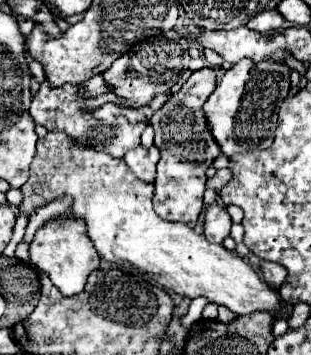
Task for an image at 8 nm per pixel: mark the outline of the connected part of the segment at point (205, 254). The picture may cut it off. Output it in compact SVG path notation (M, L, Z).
M50 132L46 138L38 140L30 178L20 190L24 194L20 210L26 216L52 200L72 198L66 216L84 220L88 236L104 262L132 264L134 268L152 274L166 290L174 290L188 298L206 296L210 302L222 304L238 316L280 308L278 292L260 280L254 268L238 254L232 254L222 244L208 242L186 224L162 220L152 210L154 184L138 180L126 168L124 160L92 148L78 148L64 132Z

